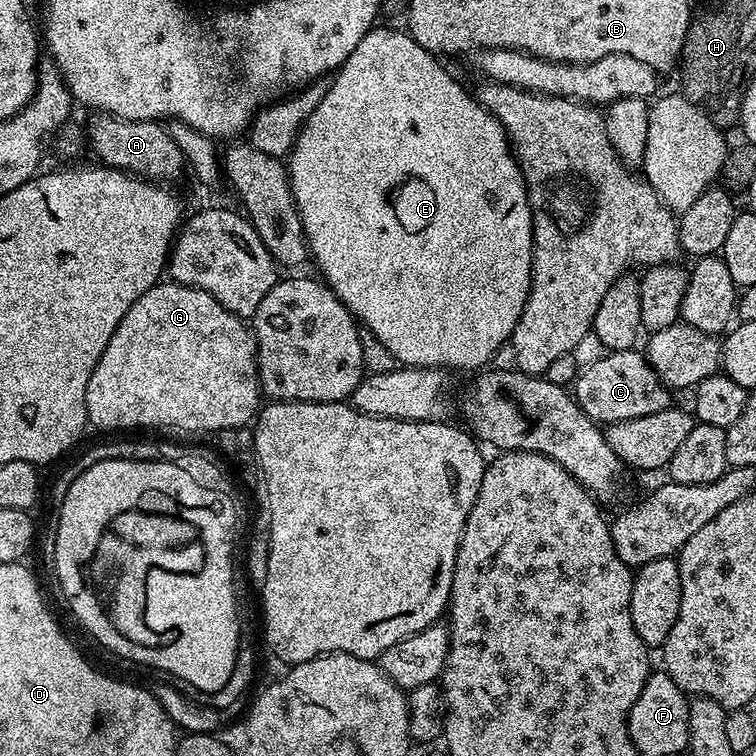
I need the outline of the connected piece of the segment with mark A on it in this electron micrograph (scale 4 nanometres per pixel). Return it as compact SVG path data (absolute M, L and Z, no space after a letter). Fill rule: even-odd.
M107 114L93 117L88 124L88 140L96 151L95 159L101 165L153 182L172 182L168 180L174 179L180 171L185 171L186 161L182 150L167 134L163 123L155 120L120 120Z

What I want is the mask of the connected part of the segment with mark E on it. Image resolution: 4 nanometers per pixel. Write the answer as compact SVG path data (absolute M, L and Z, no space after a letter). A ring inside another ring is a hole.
M374 26L354 46L354 54L346 58L346 62L331 77L332 85L329 83L324 89L322 102L309 115L304 125L300 127L300 133L296 136L296 145L286 157L286 167L288 170L288 182L292 187L292 198L296 203L296 209L300 215L300 221L304 227L304 237L308 240L308 250L311 259L316 260L320 267L319 275L323 283L331 288L332 293L339 298L344 305L352 311L352 315L365 329L373 332L374 337L382 342L393 358L396 359L397 365L406 368L439 368L441 370L453 370L452 368L476 368L480 370L491 361L492 355L500 348L505 347L511 341L514 326L518 326L518 318L526 306L526 298L530 294L532 285L532 207L528 201L528 188L524 185L524 176L520 173L520 164L516 161L516 153L512 151L512 145L508 142L508 135L504 132L504 127L498 122L498 118L492 112L487 112L480 105L479 100L471 91L467 92L442 65L439 64L437 57L433 53L426 51L407 31L399 32L396 28L380 28Z

